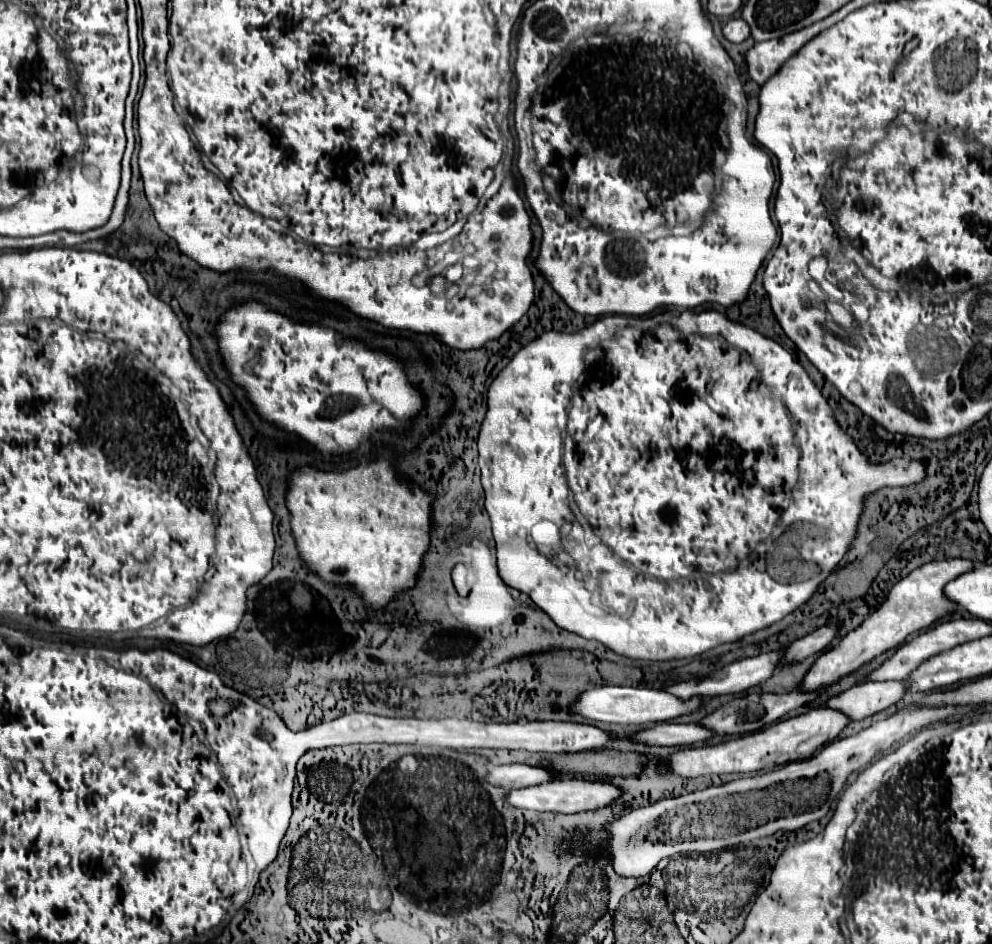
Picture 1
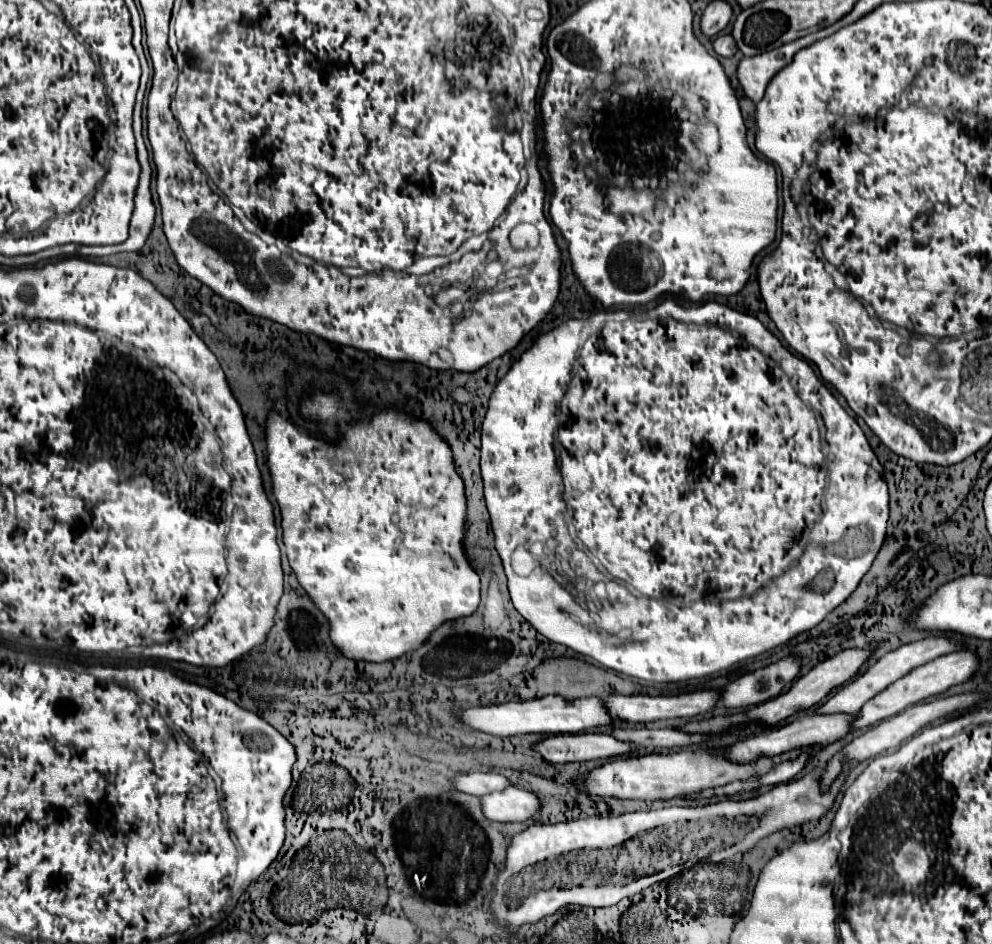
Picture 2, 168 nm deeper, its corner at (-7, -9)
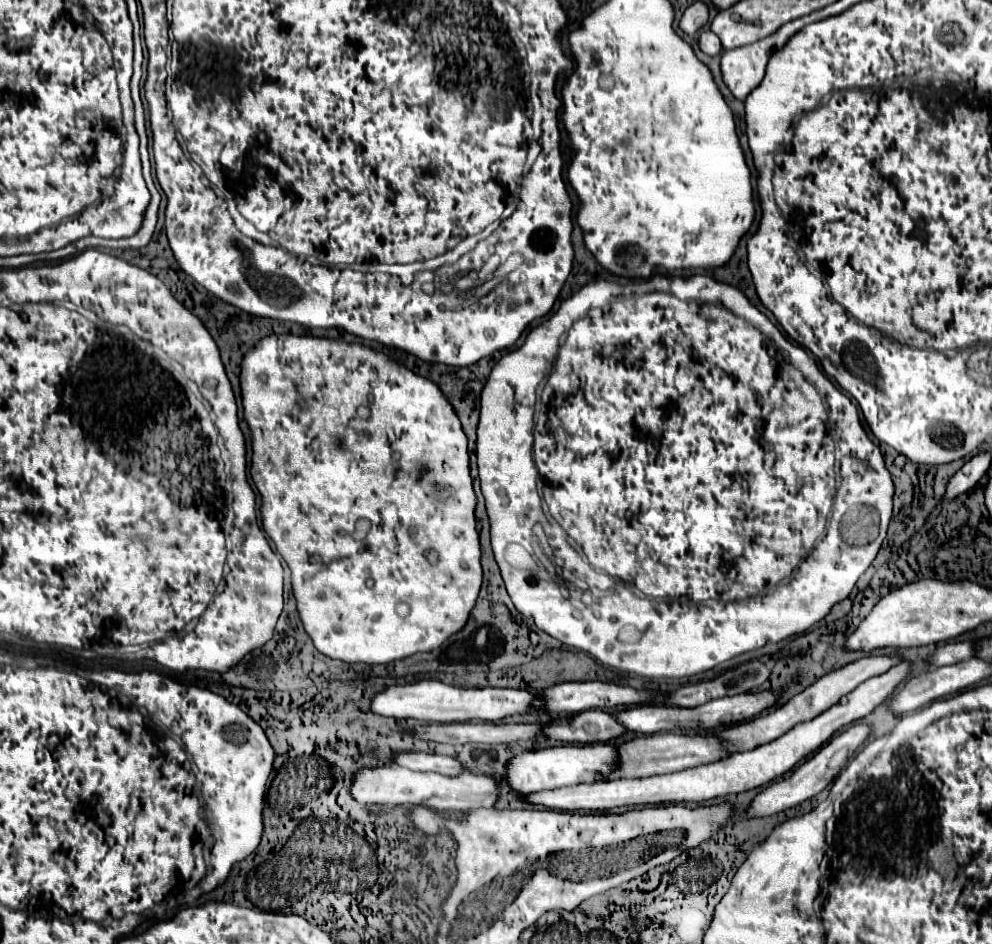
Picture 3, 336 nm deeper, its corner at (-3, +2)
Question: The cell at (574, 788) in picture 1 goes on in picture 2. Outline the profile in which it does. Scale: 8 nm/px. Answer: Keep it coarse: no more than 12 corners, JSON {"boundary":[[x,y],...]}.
{"boundary":[[513,785],[481,797],[491,821],[527,821],[539,811],[533,793]]}

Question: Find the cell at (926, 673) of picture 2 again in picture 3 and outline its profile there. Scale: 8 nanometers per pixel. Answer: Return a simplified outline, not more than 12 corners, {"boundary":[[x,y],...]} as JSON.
{"boundary":[[903,660],[815,720],[725,760],[527,794],[557,810],[705,802],[769,784],[887,702]]}

